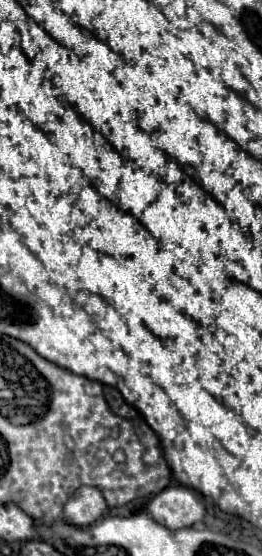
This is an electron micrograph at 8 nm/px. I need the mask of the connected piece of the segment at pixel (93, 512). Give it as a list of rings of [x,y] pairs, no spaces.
[[[81,486],[65,504],[63,520],[71,526],[89,526],[101,518],[107,508],[105,498],[93,486]]]

